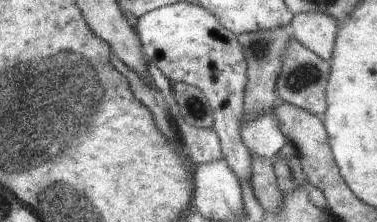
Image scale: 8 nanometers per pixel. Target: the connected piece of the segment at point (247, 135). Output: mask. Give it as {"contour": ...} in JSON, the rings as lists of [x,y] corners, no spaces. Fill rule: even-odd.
{"contour":[[[274,110],[251,121],[241,122],[240,135],[251,155],[273,160],[288,140],[278,127]]]}

